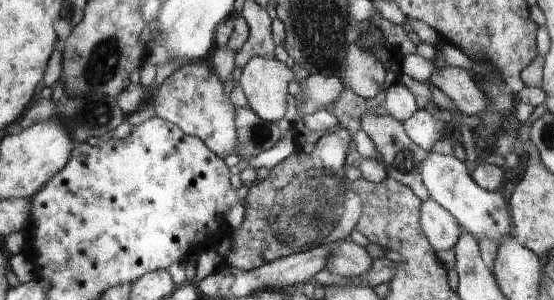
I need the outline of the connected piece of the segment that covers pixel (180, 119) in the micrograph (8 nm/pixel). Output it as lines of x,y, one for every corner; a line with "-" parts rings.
204,59
190,61
173,72
150,100
159,118
178,126
185,134
196,136
223,161
235,154
235,107
224,92
224,82

